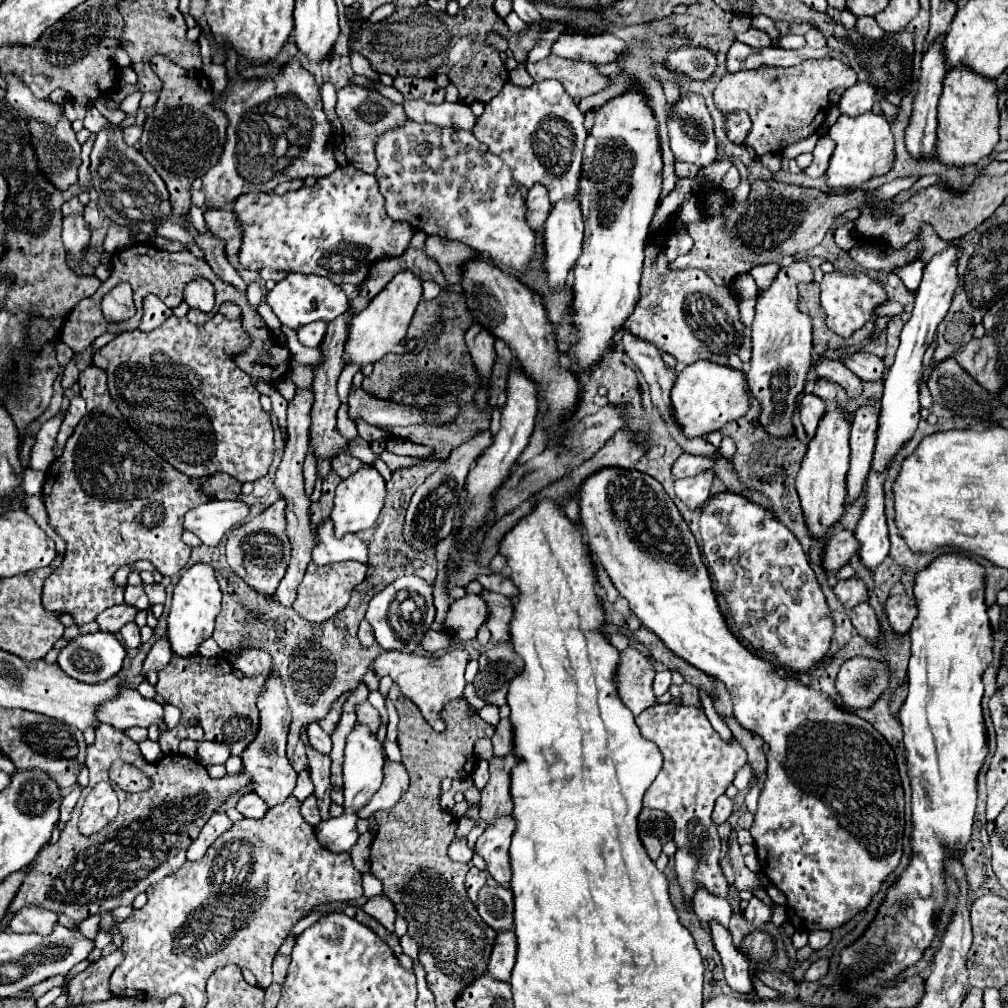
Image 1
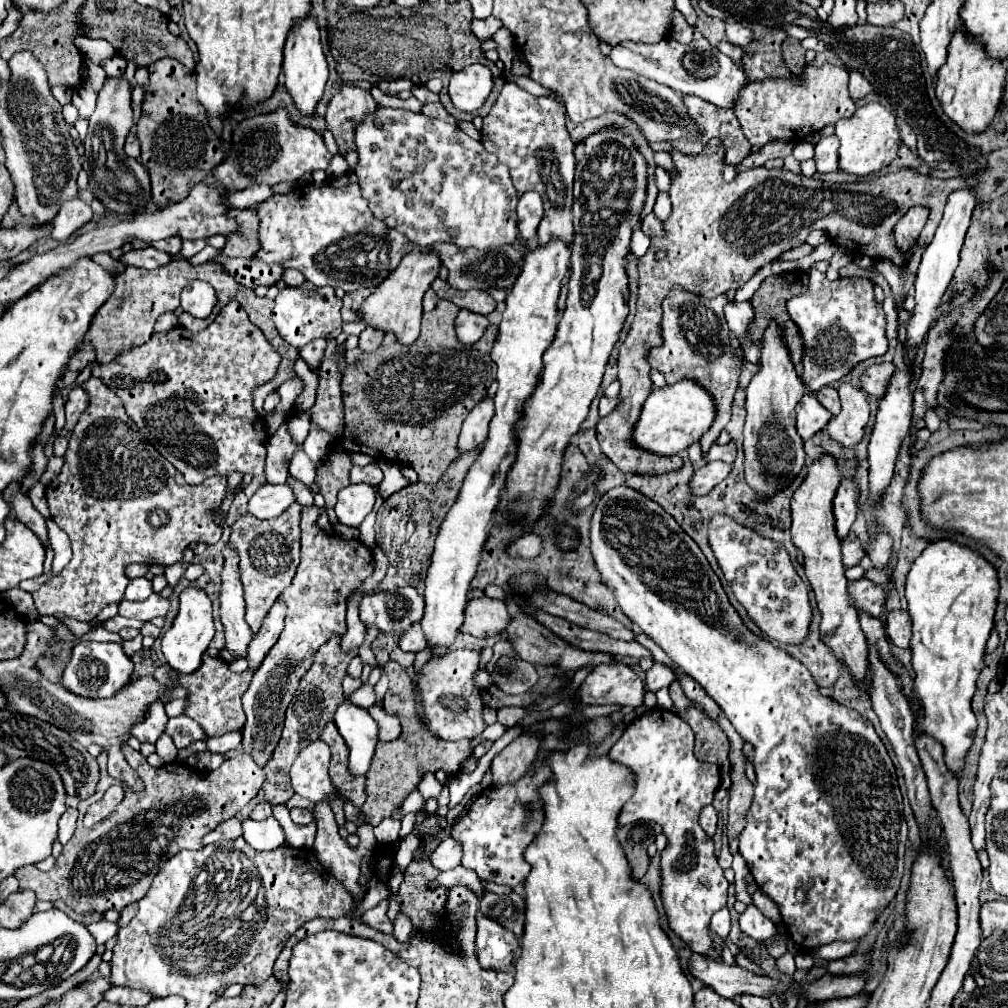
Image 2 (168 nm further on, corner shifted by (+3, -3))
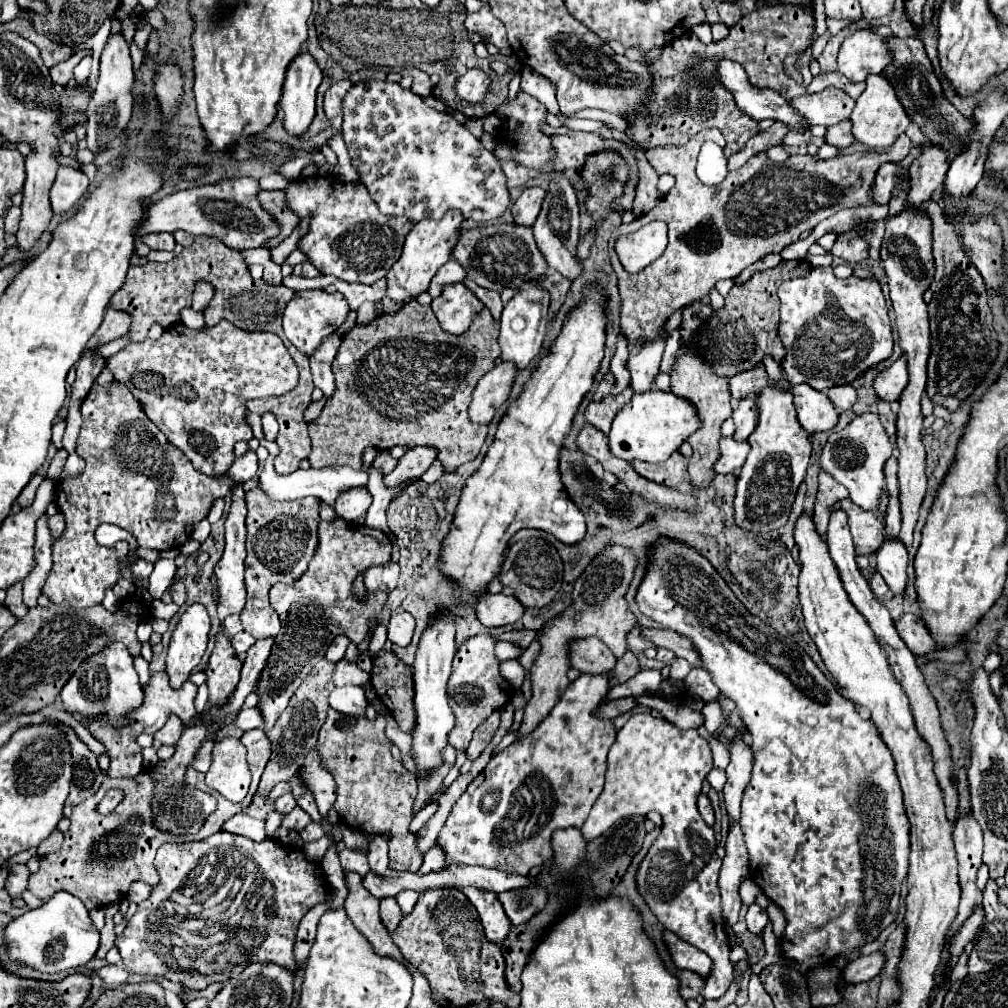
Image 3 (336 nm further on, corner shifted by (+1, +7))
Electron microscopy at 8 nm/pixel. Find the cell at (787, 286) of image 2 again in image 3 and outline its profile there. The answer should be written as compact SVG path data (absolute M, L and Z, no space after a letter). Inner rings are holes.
M781 261L781 265L759 271L741 285L733 285L725 297L725 305L707 319L705 327L691 337L691 347L709 363L719 377L733 377L737 373L753 369L765 355L777 363L783 359L783 343L779 343L779 297L773 283L783 283L793 277L803 277L809 271L807 261Z

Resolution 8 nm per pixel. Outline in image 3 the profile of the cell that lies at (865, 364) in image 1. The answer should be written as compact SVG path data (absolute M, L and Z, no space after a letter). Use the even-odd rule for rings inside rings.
M905 357L897 359L887 371L883 371L877 379L875 379L875 393L883 399L883 401L899 401L903 389L907 387L909 381L909 373L907 373L907 361Z

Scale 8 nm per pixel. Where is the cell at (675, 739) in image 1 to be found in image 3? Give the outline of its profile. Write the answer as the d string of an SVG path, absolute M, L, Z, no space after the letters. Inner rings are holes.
M635 713L631 719L623 725L621 731L617 731L617 739L611 747L609 759L607 759L607 775L605 775L605 789L599 795L599 801L595 801L581 833L587 837L587 841L599 837L605 833L617 819L629 817L629 815L645 815L651 809L659 811L663 817L661 833L649 847L647 855L639 863L639 869L635 873L635 885L639 895L645 899L657 921L673 931L679 939L687 941L689 945L697 947L699 951L707 953L713 959L711 973L705 979L705 985L701 989L703 999L719 999L725 995L729 983L731 983L731 971L733 963L729 961L731 953L731 943L727 939L727 923L721 915L721 897L719 897L719 869L721 869L721 859L715 853L717 841L713 835L713 829L705 825L697 811L697 797L701 793L701 785L707 777L707 773L713 769L713 757L711 757L711 747L705 737L701 737L695 729L681 731L667 719L655 719L653 715L647 713Z

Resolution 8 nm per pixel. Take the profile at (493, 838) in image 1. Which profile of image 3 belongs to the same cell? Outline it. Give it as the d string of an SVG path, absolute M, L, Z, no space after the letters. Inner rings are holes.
M583 673L577 681L569 685L569 689L551 709L545 721L539 723L539 727L535 727L529 735L521 737L521 741L515 741L503 751L499 751L489 761L489 765L483 769L483 779L479 775L471 781L467 791L453 805L439 833L439 845L445 847L447 859L465 865L479 865L505 873L527 875L533 867L551 861L553 831L567 827L583 827L593 803L603 791L607 753L615 741L612 721L592 716L593 709L609 691L607 683L607 675Z

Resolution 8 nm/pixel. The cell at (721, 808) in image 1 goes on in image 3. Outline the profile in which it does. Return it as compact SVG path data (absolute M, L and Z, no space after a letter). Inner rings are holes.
M699 795L699 799L697 799L697 807L699 807L699 813L701 813L703 821L705 821L707 825L713 825L715 817L713 817L713 807L711 807L711 801L709 801L707 795Z

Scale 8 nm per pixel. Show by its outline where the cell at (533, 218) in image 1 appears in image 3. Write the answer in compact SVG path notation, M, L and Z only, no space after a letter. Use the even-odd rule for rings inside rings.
M527 187L517 201L511 205L511 215L515 225L527 225L531 227L541 211L541 203L545 199L545 189L541 187Z

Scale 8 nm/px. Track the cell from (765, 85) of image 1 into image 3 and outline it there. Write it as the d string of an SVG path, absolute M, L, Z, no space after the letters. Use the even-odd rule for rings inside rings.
M823 89L813 95L803 95L797 99L791 99L791 105L811 123L811 125L835 125L843 119L849 119L855 101L847 97L841 89Z

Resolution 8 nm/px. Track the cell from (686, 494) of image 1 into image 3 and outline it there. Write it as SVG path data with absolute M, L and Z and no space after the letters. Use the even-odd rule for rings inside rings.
M723 437L721 439L721 457L715 463L717 473L735 473L743 467L745 457L749 453L749 443L747 441L735 441L733 437Z

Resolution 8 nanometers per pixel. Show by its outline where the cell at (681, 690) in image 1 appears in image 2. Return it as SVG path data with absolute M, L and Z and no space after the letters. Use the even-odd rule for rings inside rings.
M689 705L687 709L679 709L679 715L691 725L695 731L695 755L699 761L717 763L723 773L729 773L729 739L721 731L721 727L709 719L701 709Z

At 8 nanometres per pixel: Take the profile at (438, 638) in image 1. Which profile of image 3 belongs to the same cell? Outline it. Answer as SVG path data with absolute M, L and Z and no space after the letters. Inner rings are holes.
M397 613L389 619L389 641L399 647L407 647L411 643L415 631L415 619L409 613Z

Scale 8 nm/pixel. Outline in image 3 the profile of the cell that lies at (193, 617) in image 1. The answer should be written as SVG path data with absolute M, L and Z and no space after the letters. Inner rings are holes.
M195 603L183 613L167 649L167 675L171 689L181 689L193 667L199 665L207 649L209 629L211 623L203 605Z

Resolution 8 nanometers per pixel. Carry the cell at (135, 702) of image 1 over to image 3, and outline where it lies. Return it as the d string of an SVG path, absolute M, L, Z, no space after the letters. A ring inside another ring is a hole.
M169 717L167 725L159 729L159 733L155 733L155 739L159 739L161 745L177 745L181 731L183 731L183 723L179 721L179 717Z

